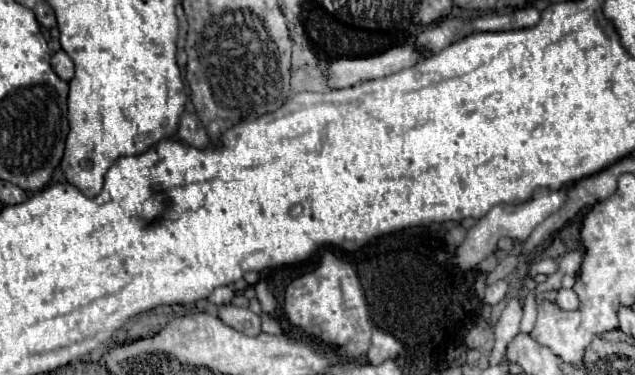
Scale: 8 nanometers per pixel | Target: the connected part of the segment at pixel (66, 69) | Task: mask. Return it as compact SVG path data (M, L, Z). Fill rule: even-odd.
M57 51L51 59L51 65L55 69L55 73L63 79L63 81L71 81L73 79L73 73L75 73L75 67L73 67L73 61L71 57L65 53L65 51Z

